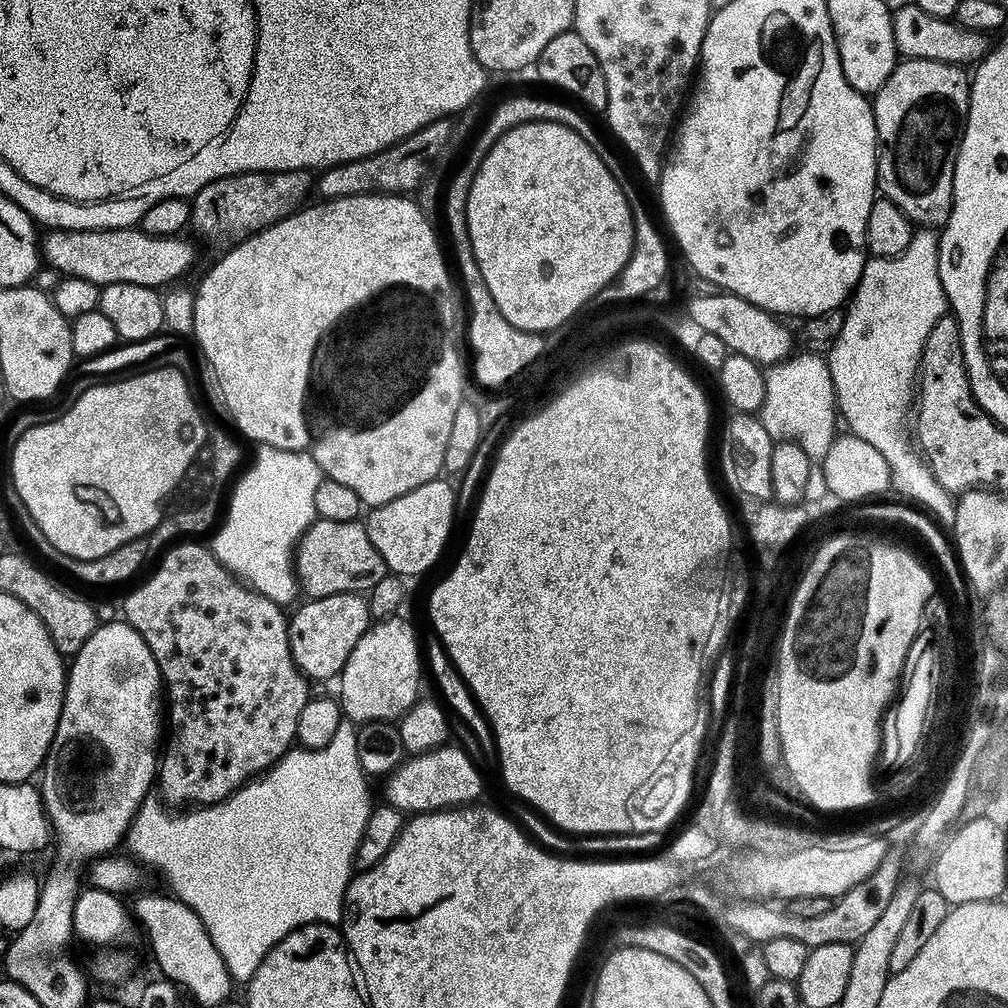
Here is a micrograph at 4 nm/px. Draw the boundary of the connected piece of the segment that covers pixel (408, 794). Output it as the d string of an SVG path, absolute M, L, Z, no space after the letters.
M445 746L409 755L387 777L383 799L405 814L443 812L445 808L471 805L480 796L484 780L476 764L460 748Z

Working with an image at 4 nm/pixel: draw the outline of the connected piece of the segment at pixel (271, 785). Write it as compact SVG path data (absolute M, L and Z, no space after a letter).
M342 718L339 722L338 731L334 738L324 748L301 748L288 751L278 763L273 764L267 772L251 779L242 785L232 796L225 800L219 800L216 804L207 806L192 806L187 810L169 810L159 799L149 798L145 800L139 812L136 813L132 824L128 827L126 837L126 848L140 864L149 869L160 868L162 875L168 879L171 895L186 903L197 912L213 939L214 946L222 956L226 964L226 970L232 976L233 981L247 982L258 970L262 958L275 944L286 934L293 932L295 928L301 928L303 924L331 924L333 926L341 923L344 916L344 895L354 875L356 863L356 851L362 842L362 834L366 830L366 822L370 818L374 807L374 799L368 793L369 777L365 775L362 766L359 764L358 742L356 741L357 725L355 721Z

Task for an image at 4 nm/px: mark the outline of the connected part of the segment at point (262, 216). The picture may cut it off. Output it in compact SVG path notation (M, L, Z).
M299 168L289 172L239 172L226 178L218 178L210 182L203 190L194 197L191 197L192 206L191 227L196 227L196 232L204 240L212 244L224 244L231 246L240 243L246 236L253 236L263 228L285 220L293 212L299 212L304 200L314 192L314 176L311 171Z

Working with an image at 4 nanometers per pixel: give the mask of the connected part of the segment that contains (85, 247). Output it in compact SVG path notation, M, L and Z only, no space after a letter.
M133 226L130 228L100 228L96 232L67 232L61 228L55 230L48 230L43 233L42 236L42 260L45 265L48 264L52 268L57 268L60 271L60 274L64 276L77 276L78 278L86 278L86 282L94 282L101 286L105 284L113 284L114 282L134 282L138 286L146 286L147 288L159 289L160 284L163 286L171 285L173 282L179 281L176 280L192 263L196 260L196 248L188 240L183 240L185 237L183 235L177 234L174 236L151 236L146 234L140 227Z

